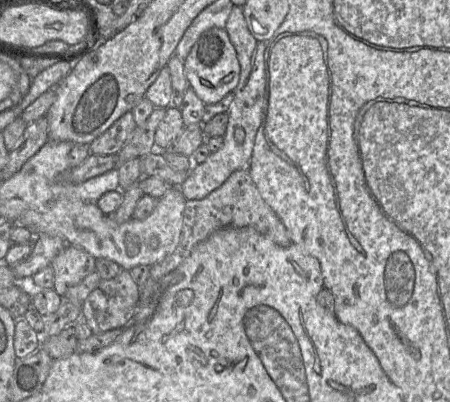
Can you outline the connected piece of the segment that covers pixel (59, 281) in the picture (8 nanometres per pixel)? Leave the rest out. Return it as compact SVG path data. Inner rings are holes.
M67 244L52 260L54 290L64 296L66 291L80 283L96 270L96 258L76 246Z

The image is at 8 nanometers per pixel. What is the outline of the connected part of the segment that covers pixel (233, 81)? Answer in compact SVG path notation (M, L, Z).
M212 27L203 32L185 58L184 70L189 86L205 105L215 104L232 92L239 82L240 64L226 30Z

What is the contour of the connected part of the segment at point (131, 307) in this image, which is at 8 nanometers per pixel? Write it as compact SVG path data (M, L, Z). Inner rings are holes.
M123 270L112 279L101 279L82 303L81 320L99 334L125 328L136 311L139 285L130 271Z

